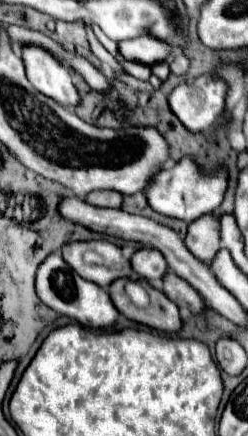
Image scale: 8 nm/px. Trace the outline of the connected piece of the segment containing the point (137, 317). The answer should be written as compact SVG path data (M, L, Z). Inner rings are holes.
M118 279L110 285L110 297L116 305L116 309L128 317L130 321L136 321L136 323L142 323L150 329L156 329L156 331L164 331L164 333L178 333L182 329L182 319L180 319L180 311L178 307L158 289L150 287L146 281L144 281L144 289L148 291L150 295L150 305L140 309L136 307L126 291L124 291L124 285L128 283L128 279Z

